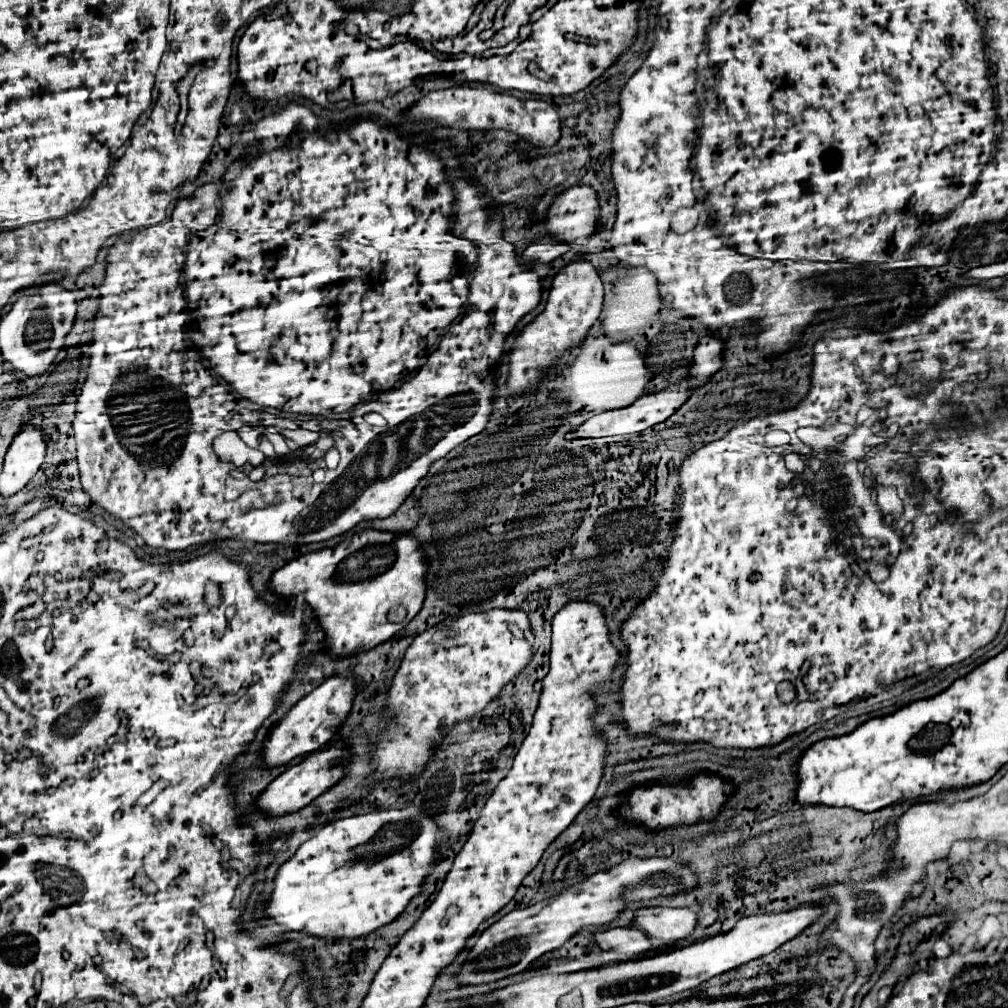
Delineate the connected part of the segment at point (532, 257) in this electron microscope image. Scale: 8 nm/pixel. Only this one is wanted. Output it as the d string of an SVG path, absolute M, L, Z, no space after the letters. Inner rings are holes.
M539 243L539 245L531 245L521 253L521 263L551 263L553 259L557 259L559 255L567 253L569 247L565 243Z

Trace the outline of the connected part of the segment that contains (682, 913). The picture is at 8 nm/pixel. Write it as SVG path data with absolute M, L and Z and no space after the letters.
M643 907L635 911L635 929L645 931L649 937L661 941L677 941L689 937L695 929L697 915L693 909L671 909L671 907Z

